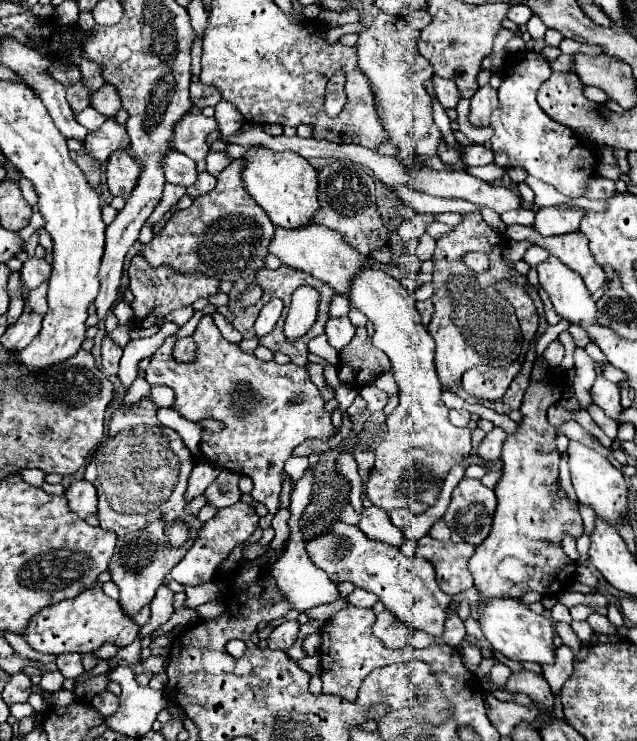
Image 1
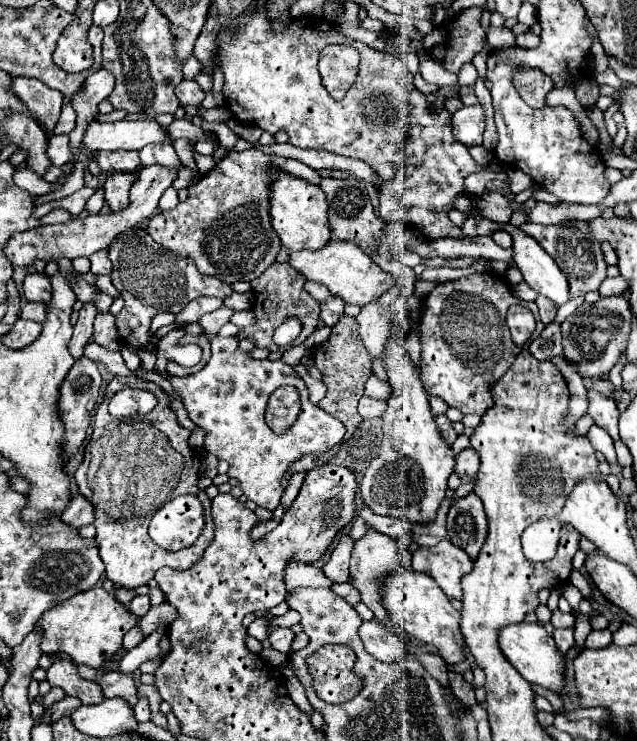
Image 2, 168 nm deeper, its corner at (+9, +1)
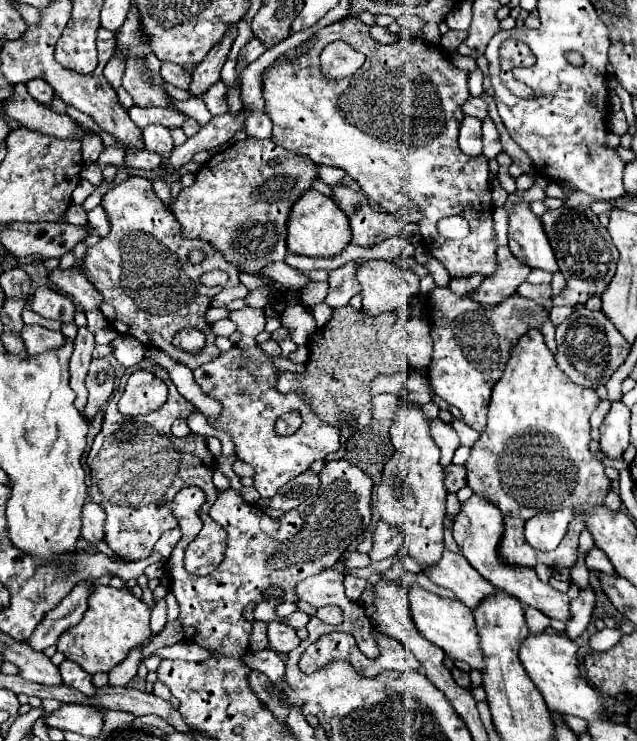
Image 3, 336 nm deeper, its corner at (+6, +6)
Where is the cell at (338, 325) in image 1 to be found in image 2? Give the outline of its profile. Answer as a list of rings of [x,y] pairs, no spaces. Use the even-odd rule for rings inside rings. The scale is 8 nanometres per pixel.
[[[331,295],[327,301],[321,303],[321,321],[327,327],[333,327],[339,321],[339,317],[343,315],[343,307],[345,307],[345,303],[339,297]]]

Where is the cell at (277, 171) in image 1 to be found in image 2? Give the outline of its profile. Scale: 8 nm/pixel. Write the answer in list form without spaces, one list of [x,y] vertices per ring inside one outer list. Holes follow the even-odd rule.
[[[269,167],[269,173],[273,175],[271,181],[271,225],[275,229],[275,233],[279,235],[281,243],[287,249],[293,251],[301,251],[301,249],[321,249],[327,241],[329,241],[329,223],[327,223],[327,201],[325,201],[325,193],[317,187],[311,185],[305,179],[293,177],[291,173],[283,171],[283,169],[275,169]]]

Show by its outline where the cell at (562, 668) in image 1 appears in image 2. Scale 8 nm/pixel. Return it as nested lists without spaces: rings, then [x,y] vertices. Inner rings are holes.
[[[555,629],[553,631],[553,639],[555,639],[561,655],[567,655],[567,651],[575,645],[575,641],[573,641],[573,629]]]

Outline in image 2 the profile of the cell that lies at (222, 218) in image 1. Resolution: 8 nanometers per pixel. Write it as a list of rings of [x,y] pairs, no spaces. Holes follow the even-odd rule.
[[[249,149],[243,153],[229,151],[207,175],[201,177],[201,181],[189,187],[189,197],[183,203],[179,203],[171,211],[153,215],[147,221],[147,233],[161,247],[173,251],[175,255],[193,259],[201,273],[213,275],[223,283],[257,279],[279,253],[279,239],[269,219],[269,165],[273,163],[269,155],[265,155],[261,149]]]

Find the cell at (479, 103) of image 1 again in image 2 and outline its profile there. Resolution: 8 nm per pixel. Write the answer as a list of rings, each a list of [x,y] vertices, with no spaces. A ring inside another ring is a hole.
[[[481,105],[461,107],[457,113],[453,113],[451,123],[453,123],[453,137],[459,143],[467,147],[481,143],[481,135],[485,129],[485,111]]]

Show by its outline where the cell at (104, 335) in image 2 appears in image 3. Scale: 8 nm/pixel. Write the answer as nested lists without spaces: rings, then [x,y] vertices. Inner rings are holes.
[[[74,266],[68,270],[56,268],[56,270],[48,272],[48,280],[52,284],[56,284],[60,288],[60,292],[74,298],[74,302],[78,302],[84,310],[98,310],[102,296],[96,294],[96,290],[88,284],[86,276],[82,276]]]

